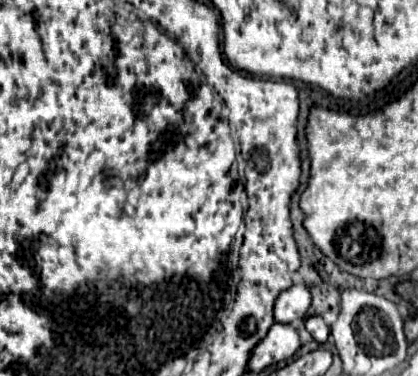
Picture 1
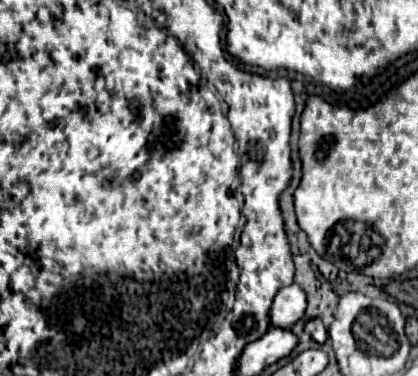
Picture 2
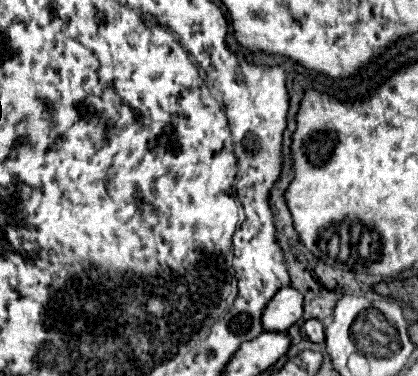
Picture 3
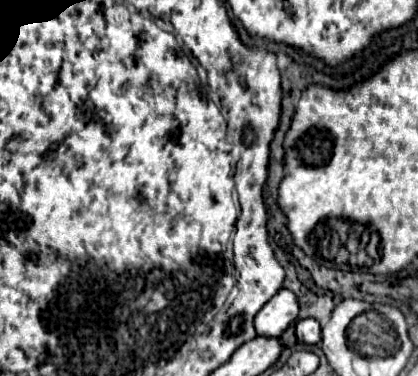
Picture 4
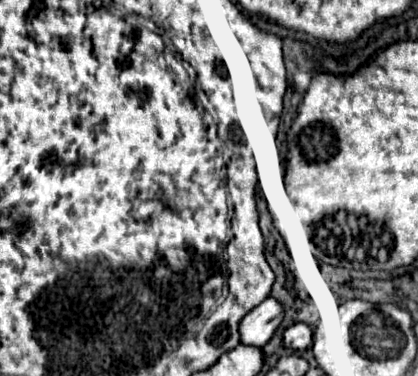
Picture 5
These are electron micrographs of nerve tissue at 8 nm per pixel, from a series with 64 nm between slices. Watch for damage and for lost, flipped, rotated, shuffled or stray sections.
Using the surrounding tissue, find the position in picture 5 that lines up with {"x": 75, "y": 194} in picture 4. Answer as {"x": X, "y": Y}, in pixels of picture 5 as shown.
{"x": 70, "y": 196}

